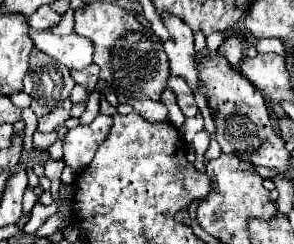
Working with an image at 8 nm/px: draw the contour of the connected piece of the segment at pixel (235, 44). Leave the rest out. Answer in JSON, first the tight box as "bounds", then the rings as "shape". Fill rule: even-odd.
{"bounds":[219,36,243,66],"shape":[[[237,36],[227,38],[227,40],[221,44],[219,54],[225,56],[225,60],[229,62],[229,66],[239,66],[239,62],[241,62],[241,58],[243,58],[243,40],[239,40]]]}

